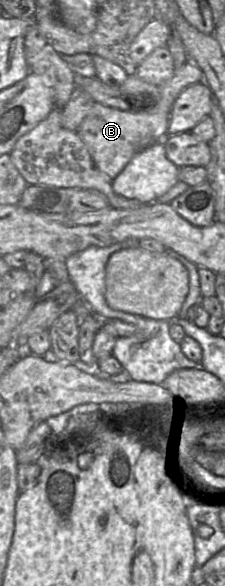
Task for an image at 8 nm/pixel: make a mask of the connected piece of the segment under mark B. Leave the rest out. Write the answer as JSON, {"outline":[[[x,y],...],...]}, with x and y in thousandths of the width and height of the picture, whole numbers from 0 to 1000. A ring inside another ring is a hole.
{"outline":[[[831,104],[778,119],[769,131],[707,148],[716,171],[658,191],[587,193],[418,174],[347,218],[347,230],[391,256],[431,287],[502,307],[578,273],[662,249],[729,241],[747,232],[747,213],[773,172],[831,147],[907,140],[907,125],[853,104]]]}

